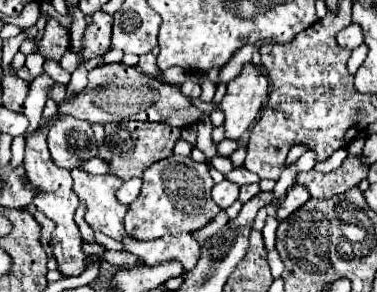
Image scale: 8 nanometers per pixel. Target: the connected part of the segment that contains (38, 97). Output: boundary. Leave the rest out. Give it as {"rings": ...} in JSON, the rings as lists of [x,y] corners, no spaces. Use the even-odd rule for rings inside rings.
{"rings":[[[41,74],[37,80],[31,82],[29,86],[29,96],[25,100],[25,106],[23,106],[23,114],[27,116],[29,120],[29,127],[23,134],[23,137],[27,139],[31,133],[37,130],[39,126],[39,120],[41,120],[41,114],[43,114],[43,108],[45,108],[45,102],[47,102],[47,94],[53,86],[53,78],[49,74]]]}

